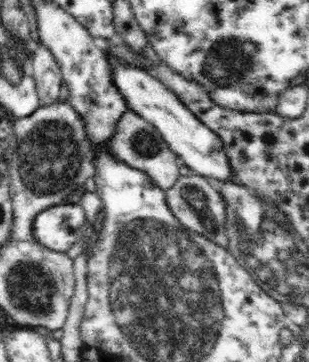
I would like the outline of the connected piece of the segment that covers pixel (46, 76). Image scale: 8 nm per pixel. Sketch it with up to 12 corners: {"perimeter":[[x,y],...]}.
{"perimeter":[[32,44],[30,73],[41,106],[58,100],[63,77],[52,53]]}

